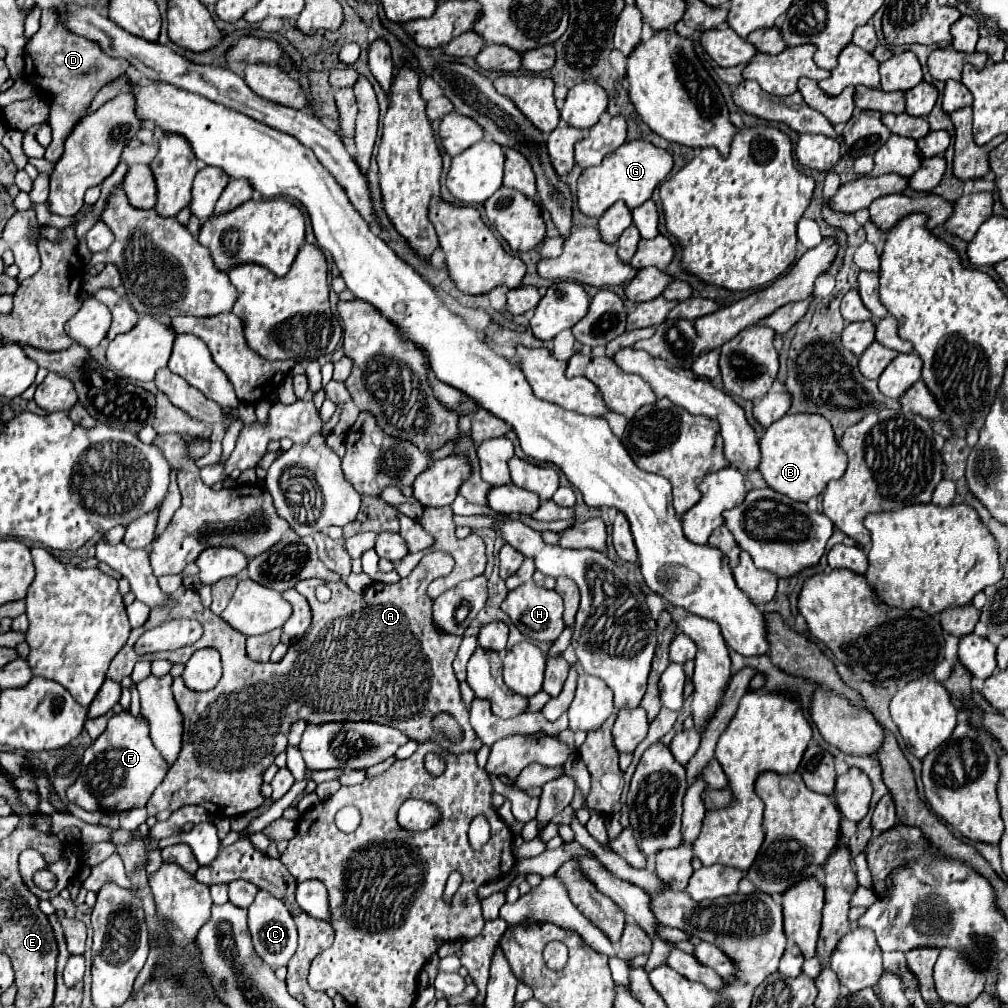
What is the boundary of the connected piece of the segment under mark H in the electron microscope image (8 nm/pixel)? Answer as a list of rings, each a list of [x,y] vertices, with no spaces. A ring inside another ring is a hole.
[[[526,557],[522,567],[512,577],[506,579],[510,593],[502,603],[502,611],[508,613],[508,617],[512,619],[512,623],[518,627],[518,631],[524,637],[528,637],[532,641],[556,641],[564,629],[562,597],[556,591],[548,591],[544,587],[538,587],[532,581],[532,573],[534,573],[534,561]]]

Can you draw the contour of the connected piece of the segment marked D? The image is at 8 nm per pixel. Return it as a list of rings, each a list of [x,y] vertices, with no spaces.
[[[50,7],[42,11],[40,29],[26,43],[26,75],[34,85],[42,89],[46,99],[50,101],[48,125],[52,129],[52,141],[46,147],[46,159],[50,163],[60,161],[64,151],[64,141],[76,121],[84,115],[84,111],[94,101],[96,93],[116,77],[120,77],[130,67],[124,59],[108,57],[96,41],[80,37],[72,33],[64,25],[64,11],[60,7]]]

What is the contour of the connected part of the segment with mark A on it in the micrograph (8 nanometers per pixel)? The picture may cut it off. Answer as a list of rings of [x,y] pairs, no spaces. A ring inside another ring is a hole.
[[[430,551],[408,577],[394,585],[374,583],[364,593],[354,593],[344,583],[332,583],[332,599],[328,603],[320,603],[314,595],[316,585],[322,583],[320,579],[300,581],[296,589],[312,607],[312,625],[300,641],[290,645],[288,653],[278,663],[250,661],[246,654],[247,637],[232,629],[220,615],[204,609],[198,593],[186,587],[172,593],[168,605],[152,609],[148,621],[142,627],[132,629],[128,643],[112,659],[106,677],[120,681],[130,675],[134,663],[142,659],[186,663],[192,653],[202,647],[220,651],[224,673],[218,685],[204,693],[188,689],[182,677],[174,678],[172,693],[184,717],[182,749],[164,783],[150,797],[146,805],[148,815],[156,815],[164,809],[176,811],[182,805],[218,807],[206,809],[214,817],[234,817],[256,809],[264,801],[260,795],[262,775],[274,763],[274,757],[280,751],[286,751],[290,725],[298,719],[304,719],[306,723],[370,719],[400,729],[416,743],[432,741],[448,749],[448,741],[436,737],[430,727],[434,713],[448,711],[464,729],[464,741],[452,745],[452,749],[458,749],[458,753],[476,753],[482,747],[482,741],[470,727],[468,709],[462,703],[458,679],[452,669],[462,637],[444,633],[436,627],[432,617],[434,601],[426,593],[428,585],[434,579],[448,575],[452,567],[454,561],[448,553]],[[184,617],[196,619],[204,627],[204,633],[196,643],[142,657],[134,653],[132,645],[144,629],[154,629],[166,621]]]

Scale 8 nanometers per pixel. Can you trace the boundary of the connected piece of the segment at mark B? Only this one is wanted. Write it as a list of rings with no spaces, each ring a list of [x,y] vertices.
[[[788,413],[774,421],[760,441],[760,451],[762,461],[758,469],[766,483],[794,501],[808,501],[810,497],[820,495],[830,479],[840,479],[844,475],[848,465],[832,425],[818,413]]]

